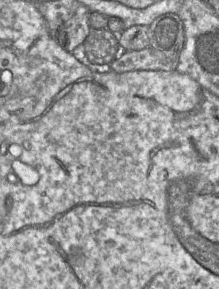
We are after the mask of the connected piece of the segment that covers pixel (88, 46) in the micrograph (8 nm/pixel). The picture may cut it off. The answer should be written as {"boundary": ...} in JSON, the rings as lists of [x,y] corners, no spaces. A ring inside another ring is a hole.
{"boundary":[[[91,28],[83,46],[86,57],[95,65],[110,65],[121,52],[119,36],[107,28]]]}

